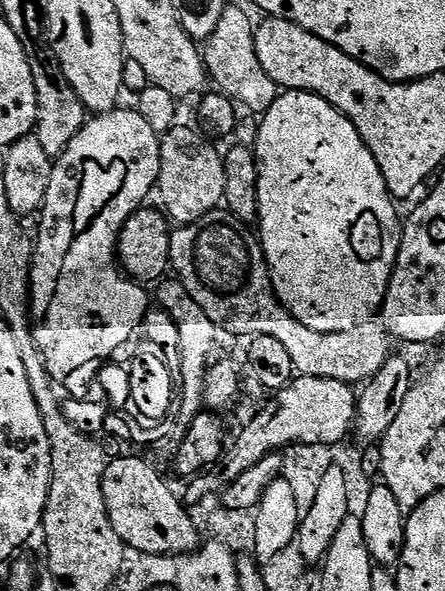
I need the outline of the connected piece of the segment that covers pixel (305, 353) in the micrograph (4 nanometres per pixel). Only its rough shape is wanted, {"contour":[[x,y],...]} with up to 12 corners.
{"contour":[[282,305],[275,337],[304,376],[366,383],[388,364],[381,320],[306,333]]}

